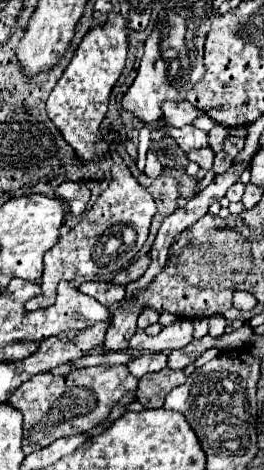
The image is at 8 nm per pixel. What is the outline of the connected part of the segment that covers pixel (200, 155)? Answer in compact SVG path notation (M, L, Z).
M203 147L203 149L195 149L195 151L187 153L187 157L191 161L195 161L201 169L211 169L213 167L213 159L215 159L215 151L211 147Z

